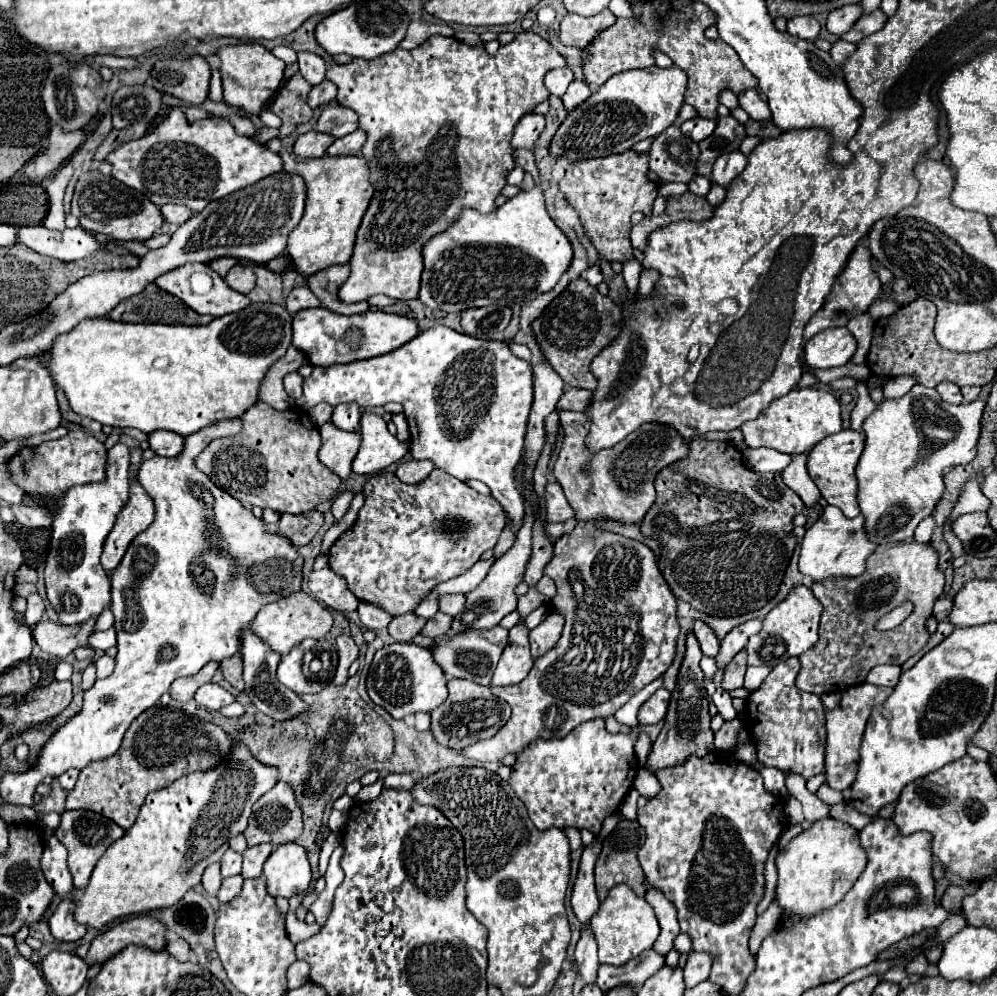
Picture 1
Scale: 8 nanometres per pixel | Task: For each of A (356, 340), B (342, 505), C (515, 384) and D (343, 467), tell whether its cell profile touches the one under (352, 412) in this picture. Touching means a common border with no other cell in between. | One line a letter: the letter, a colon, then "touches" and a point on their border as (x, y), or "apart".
A: apart
B: apart
C: touches (351, 402)
D: touches (343, 429)

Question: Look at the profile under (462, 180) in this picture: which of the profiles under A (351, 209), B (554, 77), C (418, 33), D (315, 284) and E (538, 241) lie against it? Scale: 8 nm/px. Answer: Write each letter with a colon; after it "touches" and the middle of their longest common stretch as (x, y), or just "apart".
A: touches (368, 204)
B: touches (544, 76)
C: touches (417, 45)
D: touches (342, 284)
E: touches (443, 231)

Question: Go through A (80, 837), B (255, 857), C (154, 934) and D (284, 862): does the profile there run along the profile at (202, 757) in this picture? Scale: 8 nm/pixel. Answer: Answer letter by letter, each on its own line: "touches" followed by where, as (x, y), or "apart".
A: touches (99, 813)
B: apart
C: apart
D: apart

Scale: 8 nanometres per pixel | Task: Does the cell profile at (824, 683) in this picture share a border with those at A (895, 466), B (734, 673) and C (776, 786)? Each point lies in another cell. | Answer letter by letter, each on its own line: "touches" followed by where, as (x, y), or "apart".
A: touches (895, 543)
B: apart
C: apart

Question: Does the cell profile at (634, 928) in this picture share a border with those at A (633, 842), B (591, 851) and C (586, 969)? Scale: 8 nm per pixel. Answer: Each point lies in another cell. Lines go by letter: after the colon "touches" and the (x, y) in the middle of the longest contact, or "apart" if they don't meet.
A: touches (626, 885)
B: touches (594, 912)
C: touches (596, 942)

